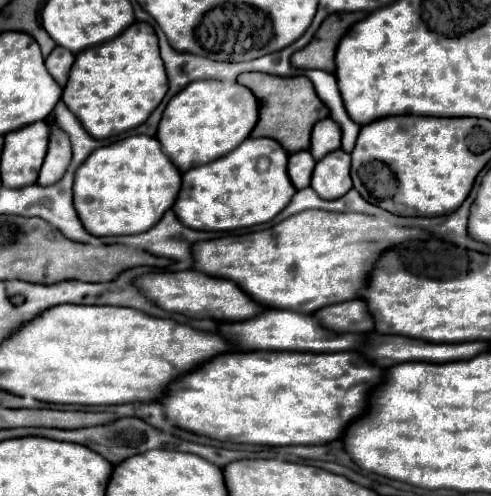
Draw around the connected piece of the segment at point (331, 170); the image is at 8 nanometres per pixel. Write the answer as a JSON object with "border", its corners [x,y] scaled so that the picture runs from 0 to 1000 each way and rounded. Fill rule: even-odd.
{"border":[[[684,300],[644,329],[635,349],[635,381],[656,401],[688,401],[717,381],[713,361],[713,313]]]}

